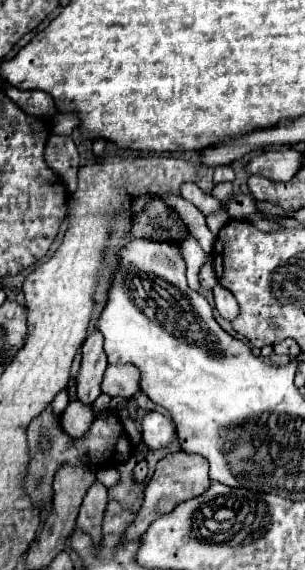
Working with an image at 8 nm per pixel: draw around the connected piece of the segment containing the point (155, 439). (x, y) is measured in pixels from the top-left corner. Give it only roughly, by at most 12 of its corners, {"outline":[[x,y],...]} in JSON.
{"outline":[[147,413],[141,435],[149,449],[161,449],[177,437],[171,417]]}

